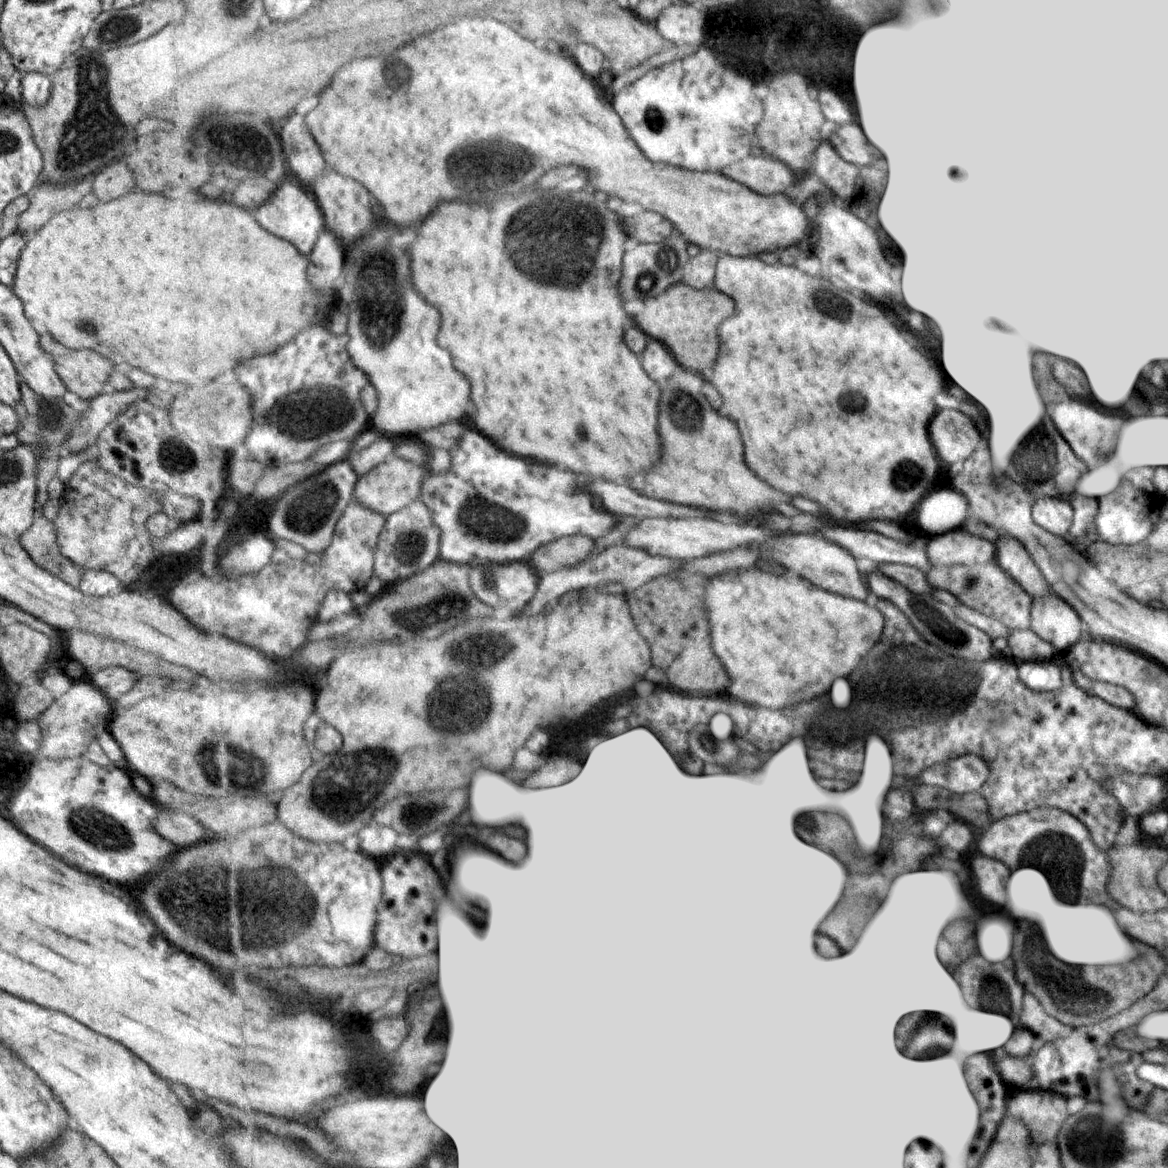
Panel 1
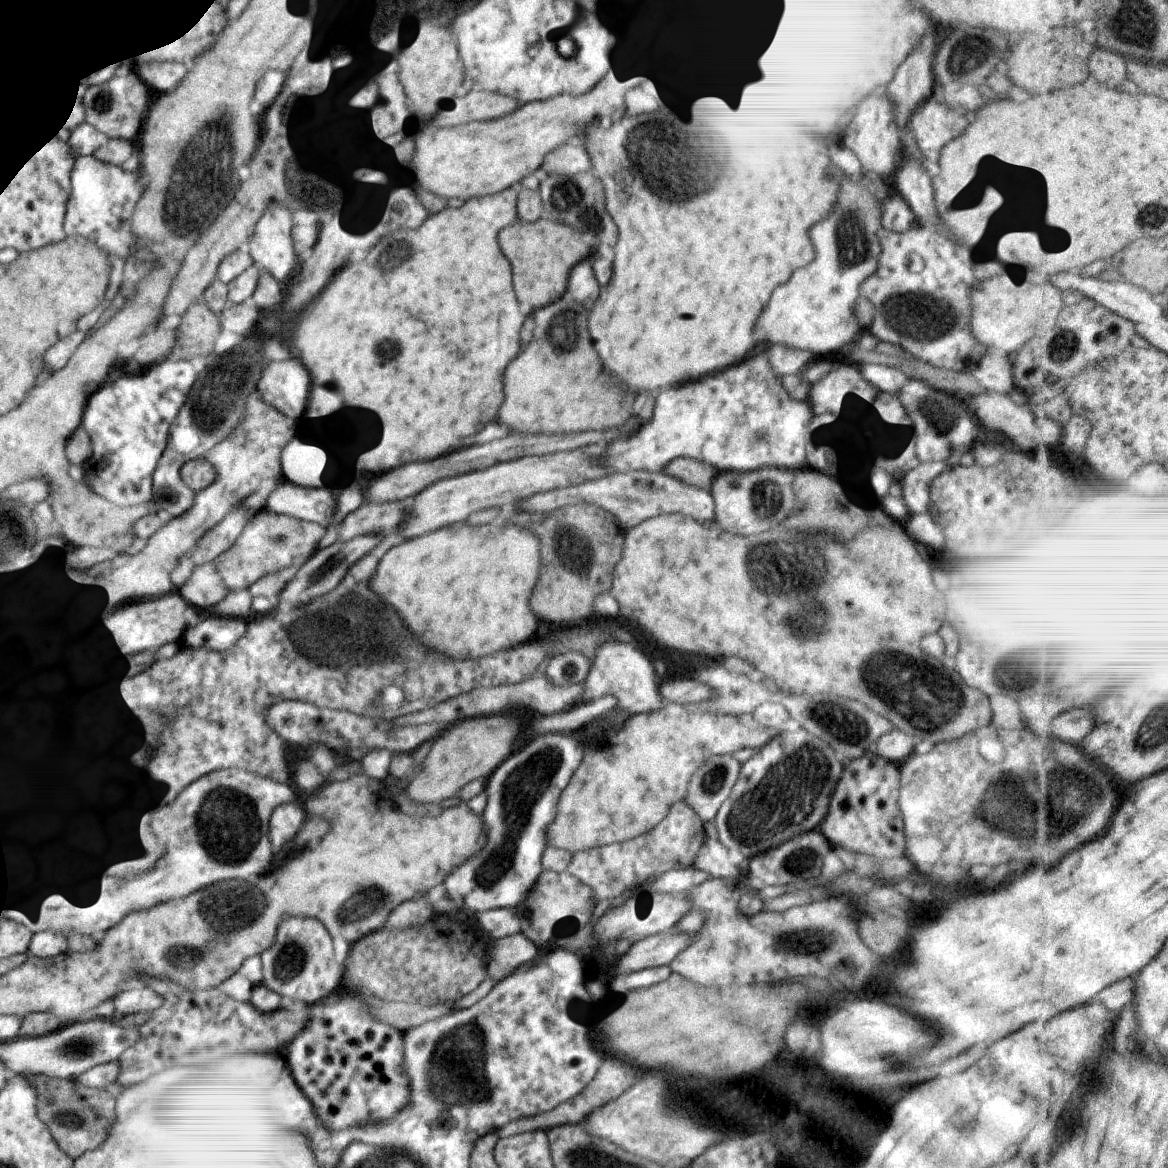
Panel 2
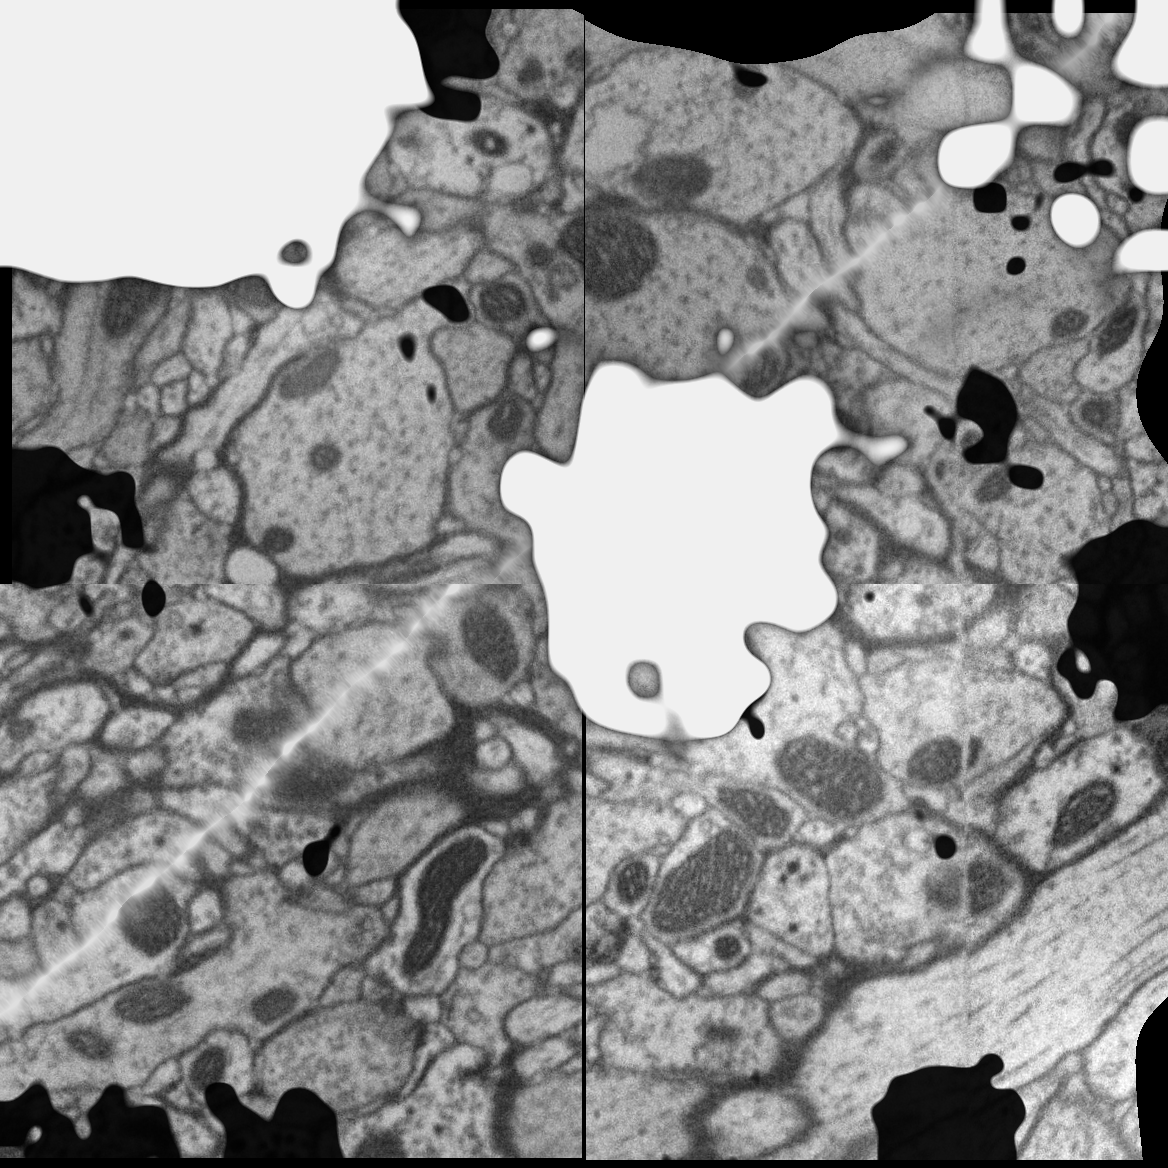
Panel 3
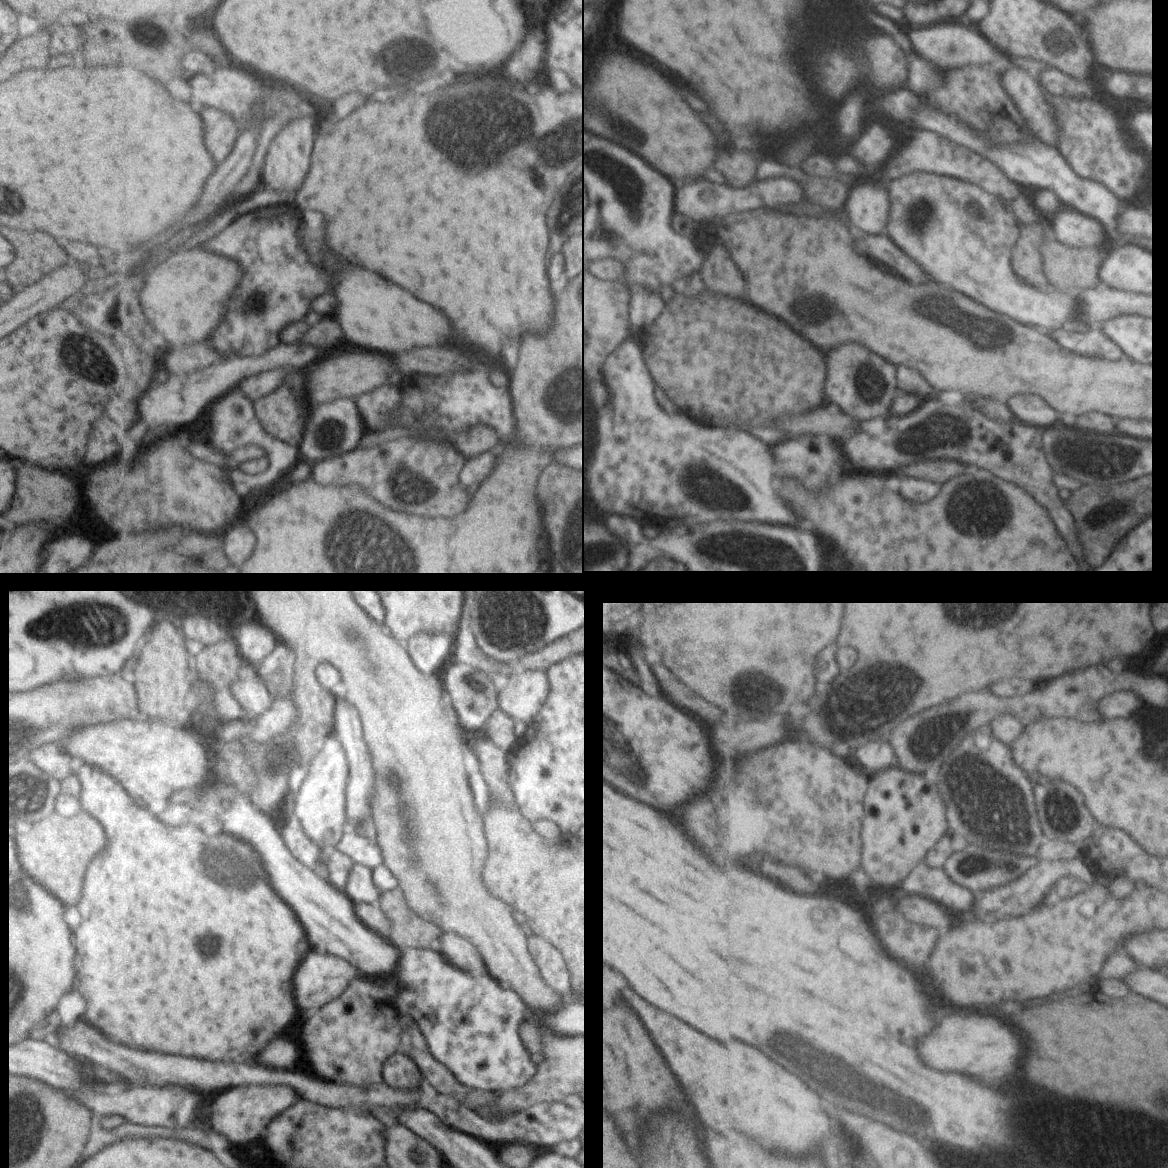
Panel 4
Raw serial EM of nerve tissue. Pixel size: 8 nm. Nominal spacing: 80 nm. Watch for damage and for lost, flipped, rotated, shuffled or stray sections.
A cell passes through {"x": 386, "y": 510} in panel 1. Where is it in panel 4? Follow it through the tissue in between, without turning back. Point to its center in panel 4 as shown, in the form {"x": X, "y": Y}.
{"x": 350, "y": 374}

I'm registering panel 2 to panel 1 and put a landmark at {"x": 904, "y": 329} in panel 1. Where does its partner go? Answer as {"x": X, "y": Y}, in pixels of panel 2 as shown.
{"x": 333, "y": 277}

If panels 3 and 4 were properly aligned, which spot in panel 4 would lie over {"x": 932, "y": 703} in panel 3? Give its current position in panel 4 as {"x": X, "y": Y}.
{"x": 759, "y": 631}

